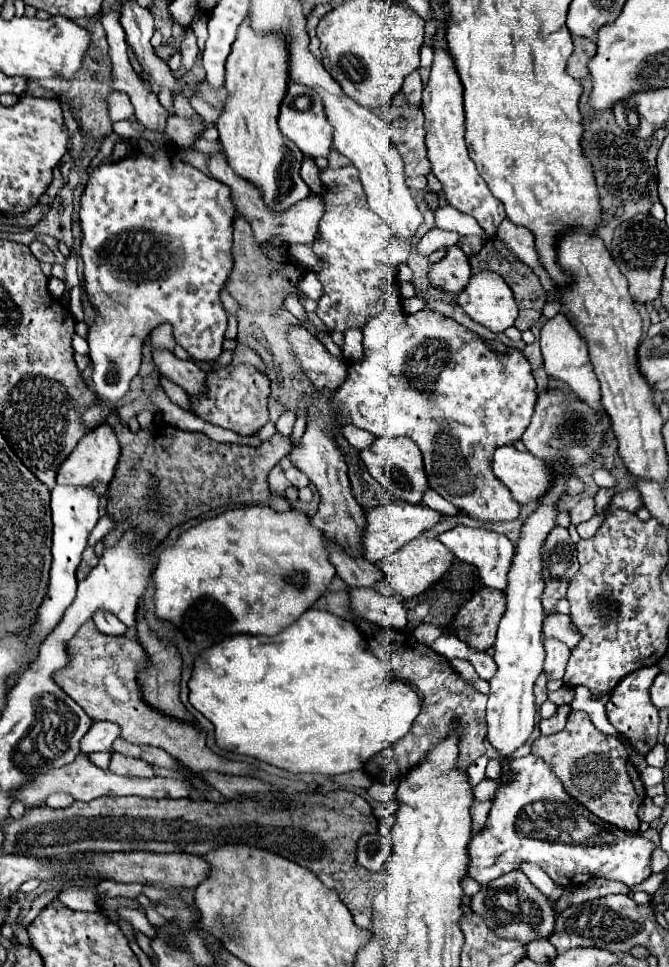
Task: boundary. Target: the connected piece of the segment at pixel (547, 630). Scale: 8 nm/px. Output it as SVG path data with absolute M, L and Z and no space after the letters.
M551 614L545 618L545 624L543 624L543 634L553 634L557 636L561 642L565 642L571 650L577 646L579 642L579 630L573 626L573 622L569 622L571 618L569 616L563 616L563 614Z

